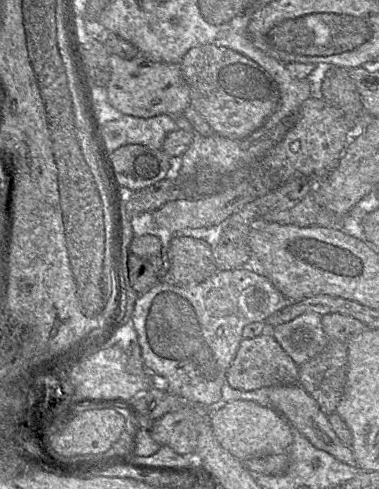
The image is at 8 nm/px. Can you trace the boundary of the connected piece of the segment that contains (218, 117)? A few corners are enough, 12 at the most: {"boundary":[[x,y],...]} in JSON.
{"boundary":[[232,49],[180,62],[215,133],[244,139],[278,109],[281,87]]}

